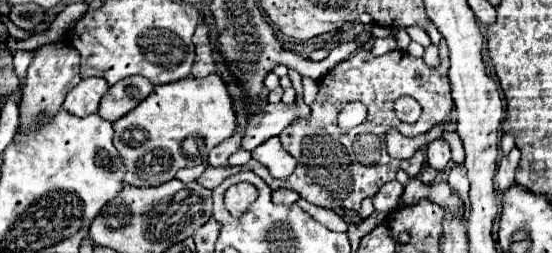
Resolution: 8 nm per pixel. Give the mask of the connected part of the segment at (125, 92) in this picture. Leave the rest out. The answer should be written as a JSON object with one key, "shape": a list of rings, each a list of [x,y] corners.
{"shape":[[[128,76],[120,80],[116,86],[110,86],[110,90],[104,94],[100,102],[98,114],[104,120],[114,122],[126,116],[132,108],[136,108],[152,90],[154,90],[154,84],[144,76]]]}

